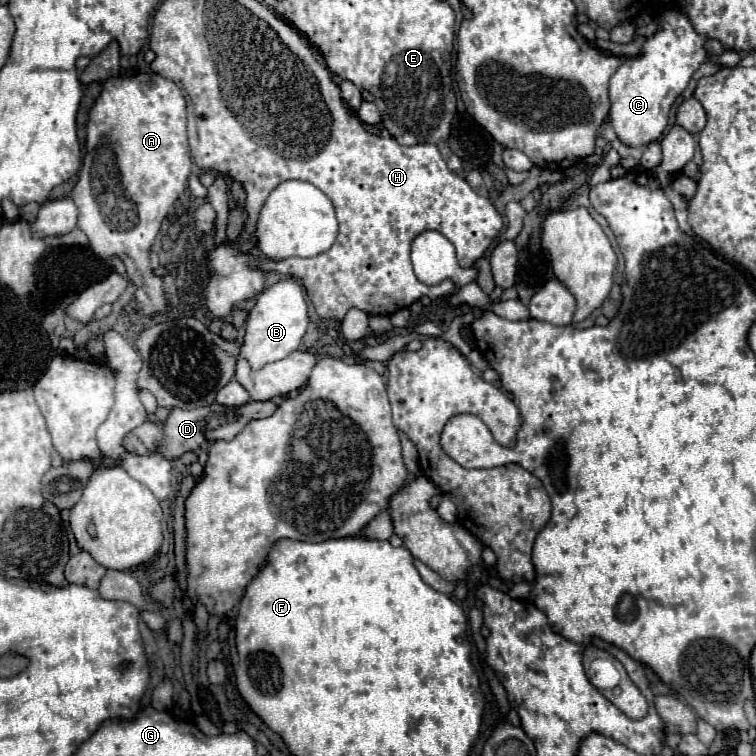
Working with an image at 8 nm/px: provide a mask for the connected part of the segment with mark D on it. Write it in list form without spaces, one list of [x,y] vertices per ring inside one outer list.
[[[250,401],[242,407],[224,407],[218,403],[200,407],[200,409],[170,409],[170,415],[164,423],[146,421],[124,437],[124,449],[134,455],[148,455],[158,451],[164,459],[174,461],[186,451],[198,451],[204,443],[218,439],[234,439],[248,421],[270,417],[276,409],[274,401]]]

